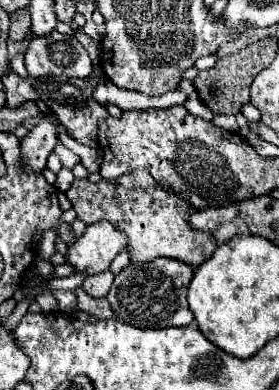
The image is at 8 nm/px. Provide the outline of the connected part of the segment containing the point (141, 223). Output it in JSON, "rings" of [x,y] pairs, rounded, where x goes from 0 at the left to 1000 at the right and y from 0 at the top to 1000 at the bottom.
{"rings":[[[480,436],[409,462],[358,462],[344,472],[315,467],[308,456],[265,456],[237,503],[258,518],[272,554],[301,574],[387,564],[416,590],[452,600],[466,677],[538,672],[552,662],[595,656],[710,687],[774,641],[760,605],[674,579],[674,554],[688,544],[681,523],[667,523],[667,513],[645,503],[566,482],[566,467],[538,451],[530,436]]]}

